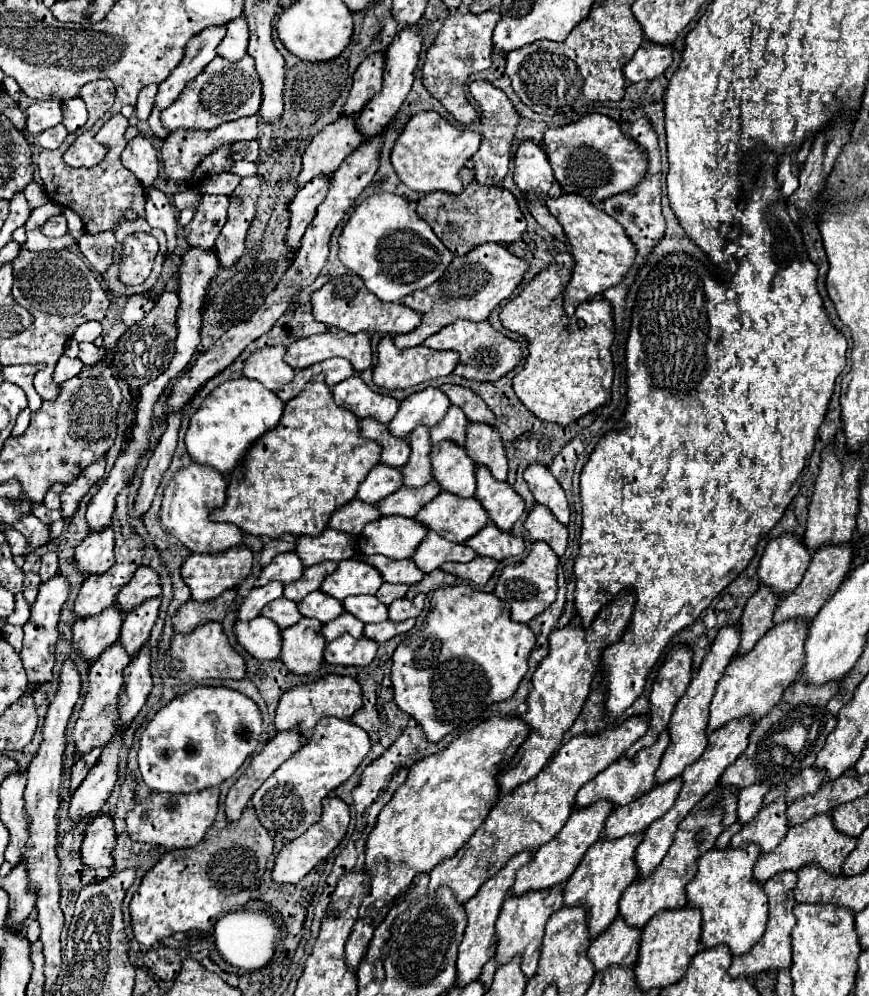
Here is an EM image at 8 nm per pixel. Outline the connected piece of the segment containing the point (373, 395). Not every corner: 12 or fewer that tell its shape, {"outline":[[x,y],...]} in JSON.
{"outline":[[360,375],[332,389],[336,405],[358,419],[372,415],[390,423],[398,405],[394,397],[372,391]]}

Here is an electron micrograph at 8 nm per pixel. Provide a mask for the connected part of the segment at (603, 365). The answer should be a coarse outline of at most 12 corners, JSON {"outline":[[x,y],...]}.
{"outline":[[556,255],[500,313],[524,331],[514,393],[568,425],[612,401],[612,305]]}

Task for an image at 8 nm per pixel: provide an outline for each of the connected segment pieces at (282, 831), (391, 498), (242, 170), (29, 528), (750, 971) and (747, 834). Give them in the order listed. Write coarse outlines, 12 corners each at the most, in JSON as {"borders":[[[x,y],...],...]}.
{"borders":[[[320,719],[310,741],[254,793],[260,823],[286,841],[368,751],[364,729]],[[434,479],[424,487],[400,487],[378,503],[382,515],[414,517],[440,493]],[[248,161],[236,163],[232,169],[236,175],[256,175],[258,165]],[[34,515],[18,519],[18,529],[30,539],[30,549],[46,545],[48,525]],[[796,873],[764,883],[770,903],[762,939],[732,959],[728,975],[788,969]],[[784,799],[760,813],[730,839],[736,849],[756,843],[774,851],[788,831]]]}

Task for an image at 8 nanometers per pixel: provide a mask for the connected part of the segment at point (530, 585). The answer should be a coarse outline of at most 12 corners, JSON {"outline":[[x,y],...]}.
{"outline":[[536,541],[494,593],[528,623],[556,599],[558,557]]}

